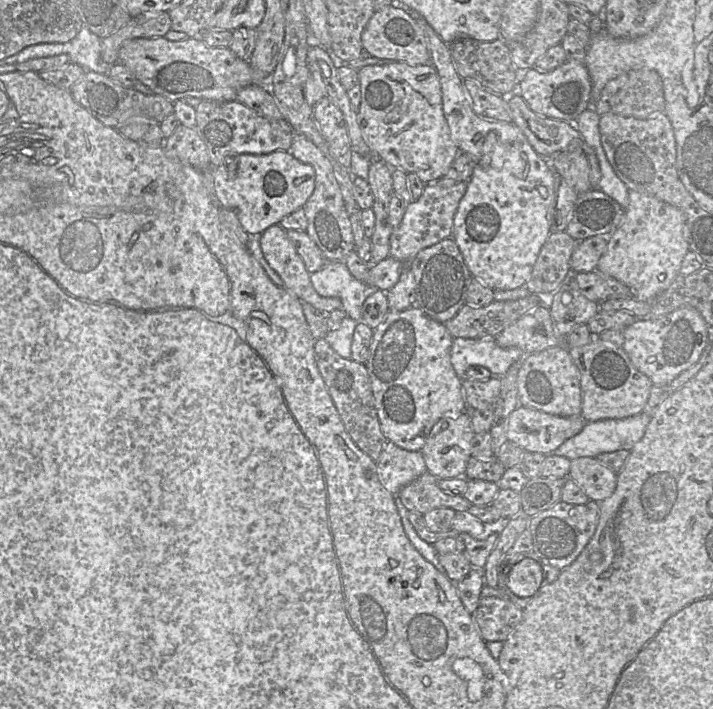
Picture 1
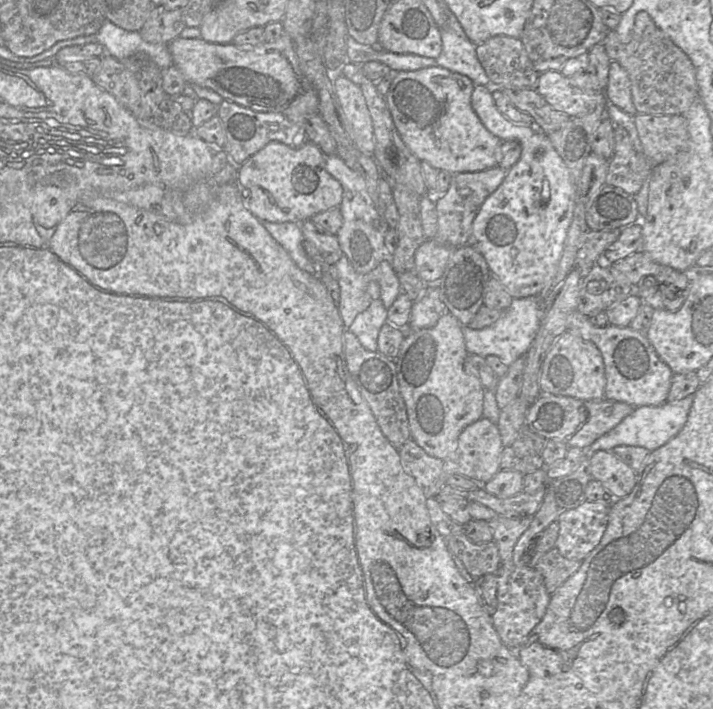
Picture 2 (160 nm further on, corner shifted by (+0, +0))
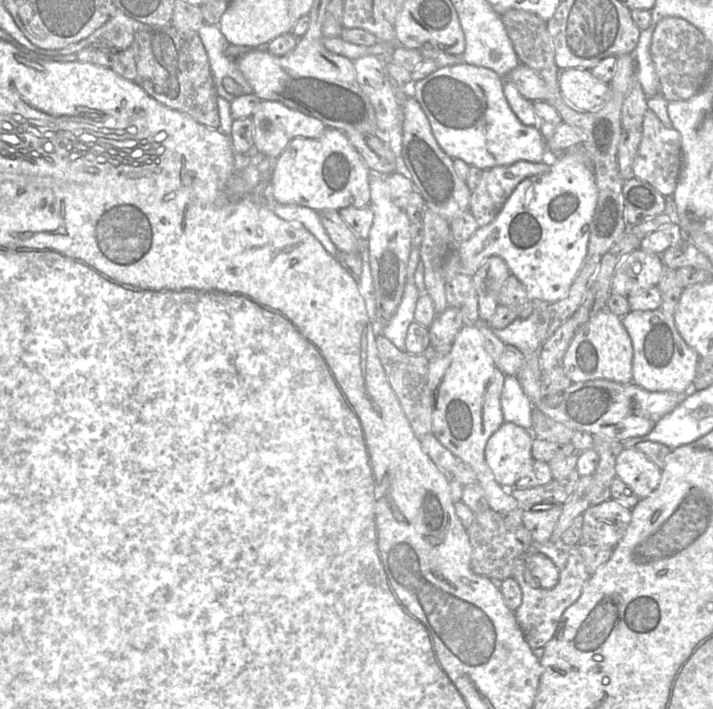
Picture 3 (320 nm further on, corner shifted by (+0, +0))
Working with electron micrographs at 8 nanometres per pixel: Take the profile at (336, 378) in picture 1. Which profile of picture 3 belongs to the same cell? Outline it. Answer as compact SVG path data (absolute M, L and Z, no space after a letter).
M378 335L377 350L388 381L395 392L414 434L419 438L431 432L432 416L435 408L434 396L428 386L428 367L431 355L416 355L399 349L390 340Z

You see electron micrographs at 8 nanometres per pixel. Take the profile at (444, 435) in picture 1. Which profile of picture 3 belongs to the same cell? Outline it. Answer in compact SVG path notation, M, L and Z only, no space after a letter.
M504 422L494 432L485 447L485 460L492 470L496 481L506 487L514 488L515 484L532 471L535 460L532 456L532 444L535 437L531 430L510 422Z

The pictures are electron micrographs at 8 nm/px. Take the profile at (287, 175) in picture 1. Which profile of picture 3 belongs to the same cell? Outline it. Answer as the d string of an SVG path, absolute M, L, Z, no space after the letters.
M328 128L317 138L290 141L275 160L269 195L281 204L294 204L317 212L347 207L367 207L370 203L371 170L345 132Z

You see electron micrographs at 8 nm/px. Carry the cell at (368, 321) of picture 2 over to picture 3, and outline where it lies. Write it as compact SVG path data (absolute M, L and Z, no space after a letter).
M413 247L408 264L408 281L404 296L393 317L382 326L379 333L399 349L405 348L407 328L409 324L413 323L412 313L417 298L420 296L420 291L414 282L414 273L419 264L419 260L418 247Z

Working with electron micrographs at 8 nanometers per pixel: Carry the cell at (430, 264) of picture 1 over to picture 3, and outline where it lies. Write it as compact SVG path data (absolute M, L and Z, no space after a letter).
M497 256L487 258L472 276L478 300L479 318L488 321L495 313L505 280L511 275L506 262Z

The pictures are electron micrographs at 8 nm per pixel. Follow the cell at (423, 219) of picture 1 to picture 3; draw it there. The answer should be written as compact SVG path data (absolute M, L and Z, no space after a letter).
M454 159L454 169L461 179L463 179L470 189L470 204L468 213L476 220L481 228L492 222L504 204L511 196L515 188L526 178L547 173L550 165L543 162L519 161L508 166L498 166L492 168L471 168L463 160Z

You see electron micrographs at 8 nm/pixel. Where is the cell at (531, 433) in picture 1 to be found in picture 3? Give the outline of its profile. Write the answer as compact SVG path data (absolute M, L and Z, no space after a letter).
M538 354L527 357L517 377L525 394L535 407L551 419L576 431L587 432L616 441L647 435L656 423L676 408L686 394L647 391L633 382L622 384L606 379L572 383L567 389L551 397L544 397L543 372Z

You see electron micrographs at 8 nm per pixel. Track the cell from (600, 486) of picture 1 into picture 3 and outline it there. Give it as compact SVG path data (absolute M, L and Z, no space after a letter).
M635 448L624 449L616 459L616 477L640 498L648 497L658 487L662 468Z

